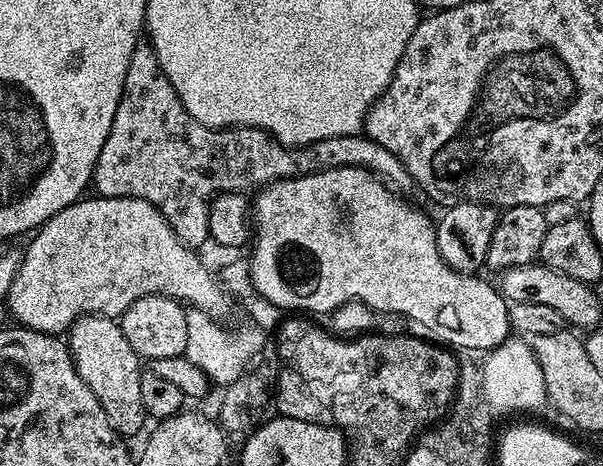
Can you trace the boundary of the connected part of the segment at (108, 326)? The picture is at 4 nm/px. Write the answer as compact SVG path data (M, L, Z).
M83 315L72 324L66 335L68 350L72 352L72 360L78 369L78 377L90 385L90 393L98 397L98 405L106 413L110 425L122 437L136 435L146 424L144 406L142 405L141 382L142 360L134 349L130 349L130 341L126 341L126 333L122 333L119 322L107 315Z

